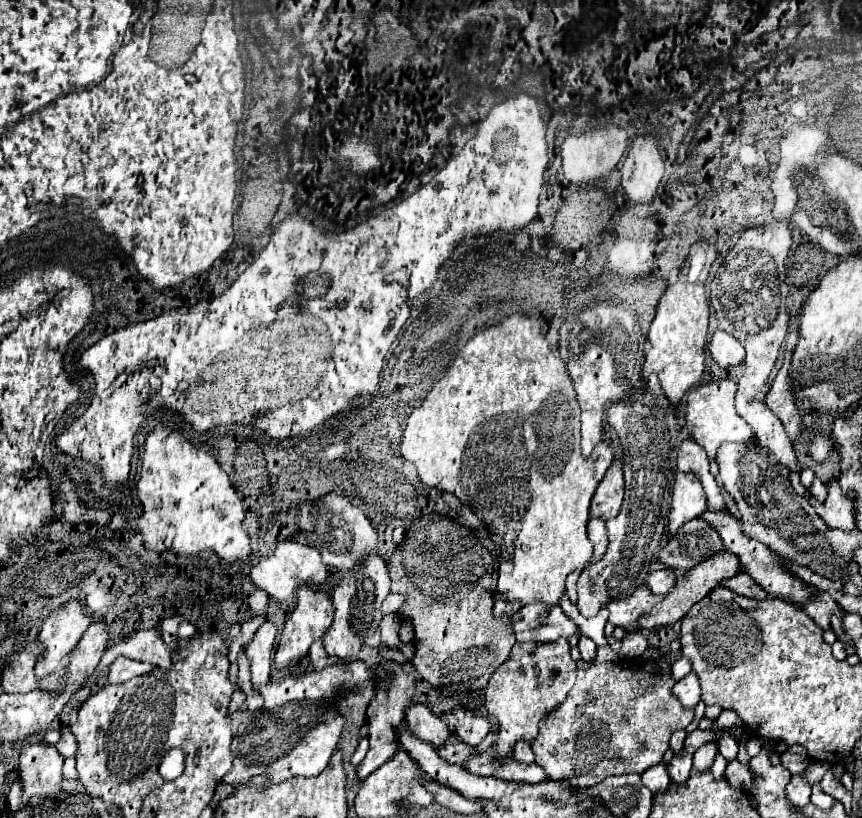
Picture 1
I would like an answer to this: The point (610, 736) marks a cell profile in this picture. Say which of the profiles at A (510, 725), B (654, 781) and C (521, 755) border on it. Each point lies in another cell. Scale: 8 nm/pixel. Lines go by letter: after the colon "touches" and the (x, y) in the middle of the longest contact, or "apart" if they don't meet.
A: touches (557, 708)
B: touches (650, 767)
C: touches (533, 753)

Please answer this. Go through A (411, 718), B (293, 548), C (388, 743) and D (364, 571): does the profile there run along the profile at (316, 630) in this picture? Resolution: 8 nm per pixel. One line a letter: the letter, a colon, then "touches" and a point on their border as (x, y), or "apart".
A: apart
B: touches (304, 585)
C: apart
D: touches (332, 615)

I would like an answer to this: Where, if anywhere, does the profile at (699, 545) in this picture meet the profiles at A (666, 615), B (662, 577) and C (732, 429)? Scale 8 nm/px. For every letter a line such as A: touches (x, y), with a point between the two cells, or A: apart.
A: touches (701, 561)
B: touches (670, 567)
C: apart

